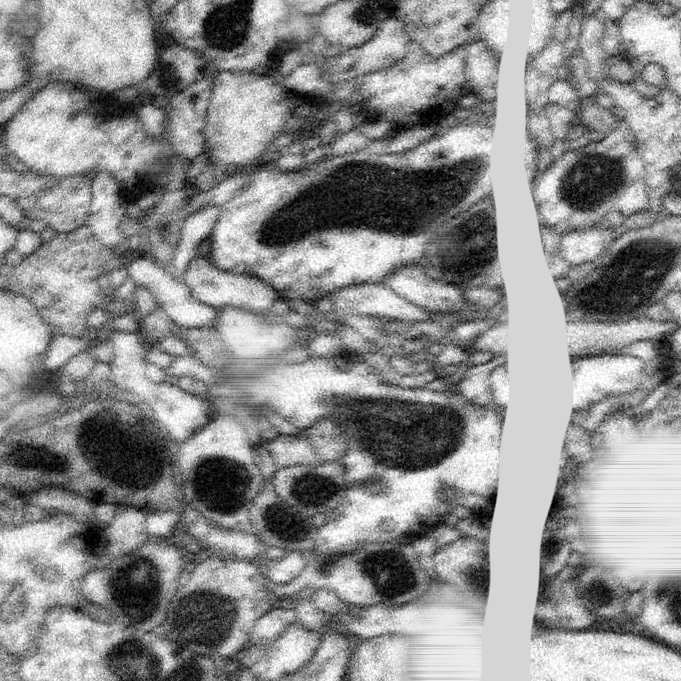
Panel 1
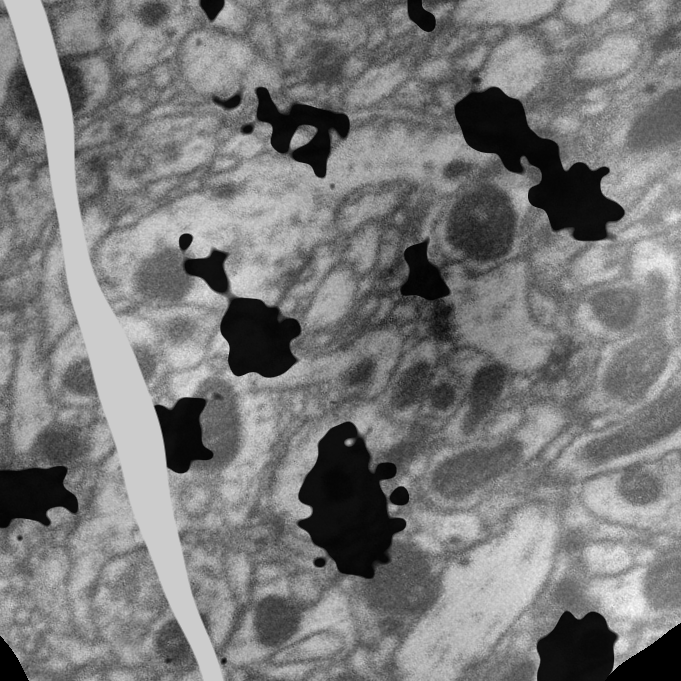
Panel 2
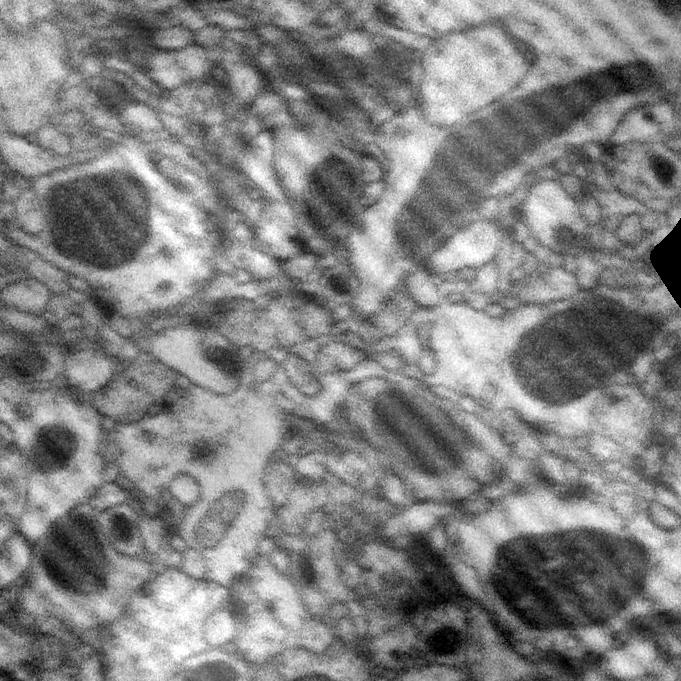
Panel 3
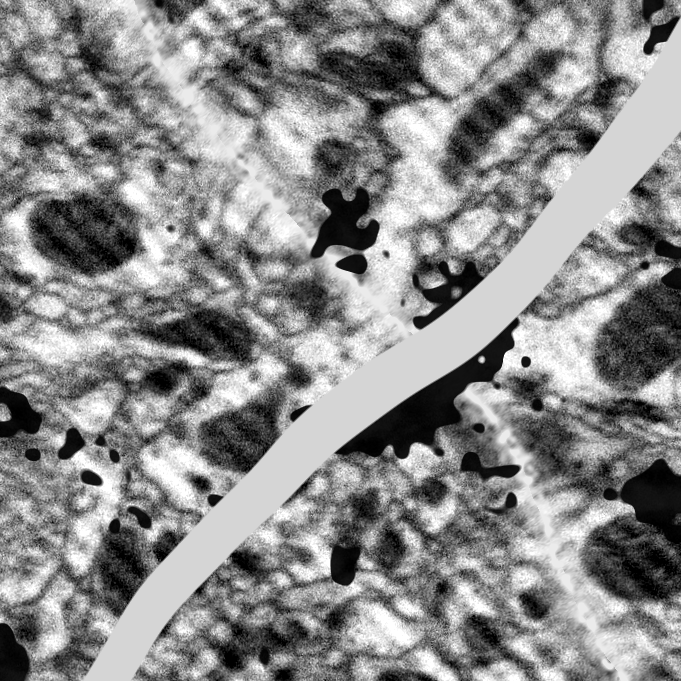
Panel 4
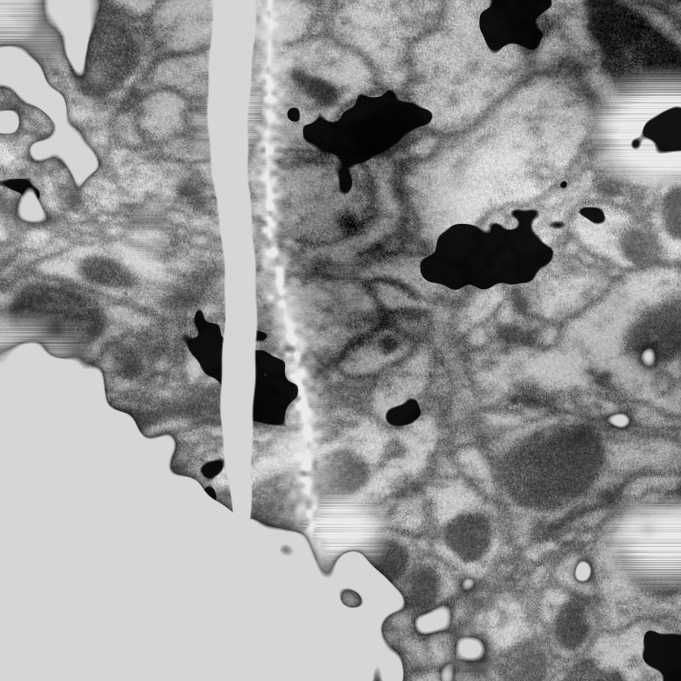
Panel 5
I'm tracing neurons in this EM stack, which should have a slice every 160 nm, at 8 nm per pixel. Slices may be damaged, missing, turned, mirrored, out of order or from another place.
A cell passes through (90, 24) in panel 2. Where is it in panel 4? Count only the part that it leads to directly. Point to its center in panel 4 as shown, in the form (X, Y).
(224, 10)

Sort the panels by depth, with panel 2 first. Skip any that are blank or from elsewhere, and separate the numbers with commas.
2, 1, 5, 4, 3

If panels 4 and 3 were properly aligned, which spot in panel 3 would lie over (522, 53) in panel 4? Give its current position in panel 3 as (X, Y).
(538, 91)

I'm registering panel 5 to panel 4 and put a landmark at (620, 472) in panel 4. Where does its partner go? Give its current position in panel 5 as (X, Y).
(629, 481)

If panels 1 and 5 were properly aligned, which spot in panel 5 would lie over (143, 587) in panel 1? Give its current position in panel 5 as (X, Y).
(575, 607)

